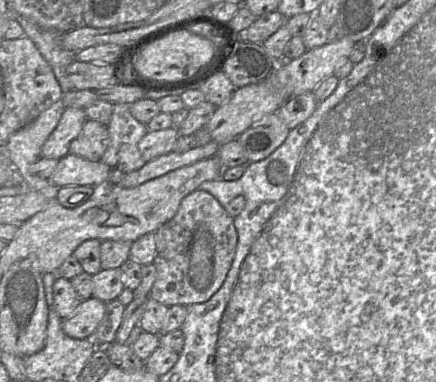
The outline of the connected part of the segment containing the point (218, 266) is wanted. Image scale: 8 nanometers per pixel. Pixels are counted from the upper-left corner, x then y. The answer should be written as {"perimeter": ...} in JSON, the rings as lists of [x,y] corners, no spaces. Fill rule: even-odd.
{"perimeter":[[[196,189],[182,199],[175,216],[157,229],[155,243],[156,278],[149,297],[168,307],[204,303],[222,286],[231,267],[237,248],[234,218],[213,195]]]}

